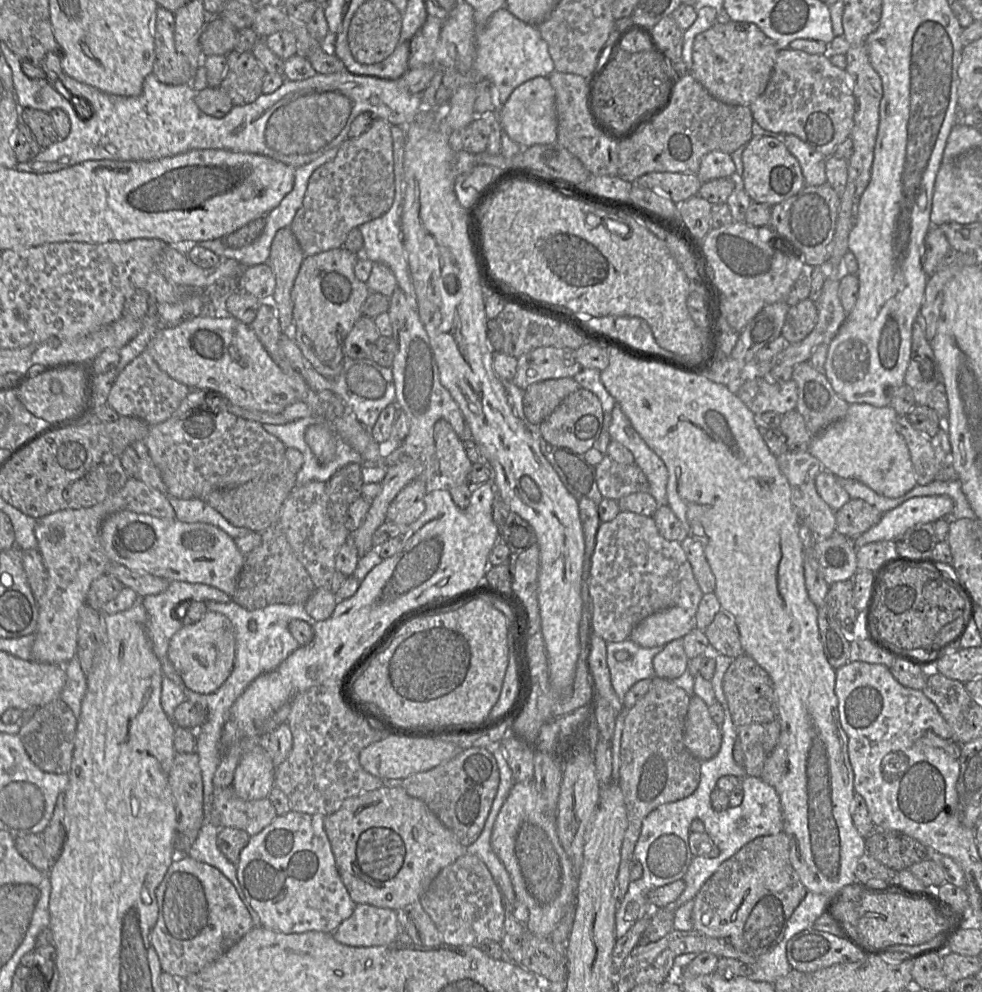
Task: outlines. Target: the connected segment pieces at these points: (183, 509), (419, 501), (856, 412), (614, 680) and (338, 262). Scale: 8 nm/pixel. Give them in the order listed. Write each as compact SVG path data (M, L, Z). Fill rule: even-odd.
M168 497L168 500L176 513L176 519L181 522L213 525L228 534L234 541L250 533L256 533L230 524L219 512L201 499L183 500Z
M420 477L406 485L390 504L386 520L409 527L425 511L426 481Z
M866 403L849 404L846 415L817 435L813 435L808 452L817 458L836 477L856 479L877 494L887 498L898 498L905 495L917 485L914 468L908 446L896 430L898 413L890 406L876 407Z
M630 638L622 642L607 642L607 665L610 671L611 684L621 701L636 682L652 679L655 676L652 661L662 648L643 648ZM619 651L626 651L629 658L619 662L615 658L615 654Z
M345 248L305 256L293 284L292 338L309 365L326 378L339 375L346 359L351 359L345 355L344 342L356 321L363 315L363 305L371 292L354 274L358 259L357 253Z

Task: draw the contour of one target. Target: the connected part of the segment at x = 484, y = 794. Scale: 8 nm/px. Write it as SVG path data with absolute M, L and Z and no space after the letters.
M470 748L431 770L403 779L402 788L422 800L459 842L468 847L484 828L499 782L500 773L493 754L485 748Z

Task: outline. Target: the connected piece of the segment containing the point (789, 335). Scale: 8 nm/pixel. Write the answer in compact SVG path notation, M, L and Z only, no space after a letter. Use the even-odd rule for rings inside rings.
M806 299L789 306L781 336L789 344L804 340L814 329L818 318L816 302Z

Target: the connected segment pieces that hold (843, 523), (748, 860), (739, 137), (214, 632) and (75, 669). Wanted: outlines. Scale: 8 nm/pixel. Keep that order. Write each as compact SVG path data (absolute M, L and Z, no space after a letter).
M850 499L835 511L835 530L849 539L855 539L882 518L883 513L861 499Z
M784 832L760 836L725 860L704 882L693 899L691 915L693 930L709 937L722 939L737 950L758 958L782 941L790 916L807 892L790 862L788 836Z
M692 74L670 82L669 101L654 121L618 145L618 175L628 182L651 172L697 174L702 158L711 151L731 154L753 137L749 106L730 105L713 97Z
M208 611L197 623L183 626L175 633L168 654L176 672L188 688L197 693L213 693L234 669L236 638L232 623L223 614Z
M76 656L64 665L64 669L67 680L60 699L70 707L75 717L79 719L81 714L81 702L87 688L86 675Z

